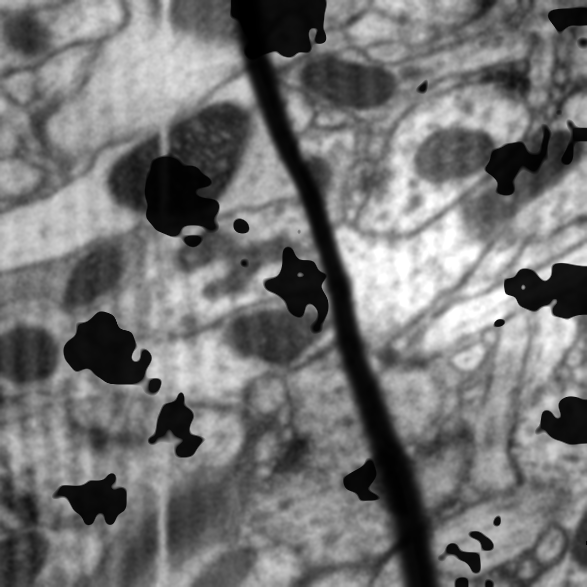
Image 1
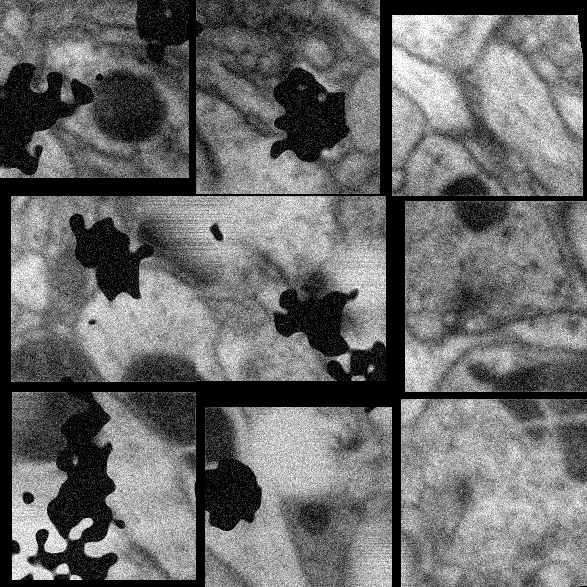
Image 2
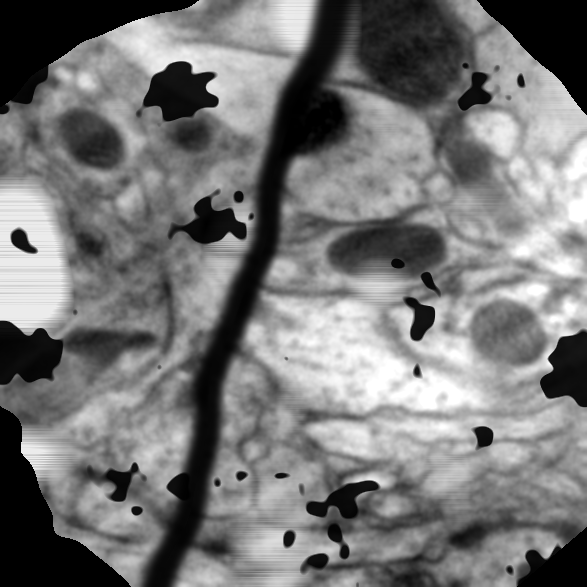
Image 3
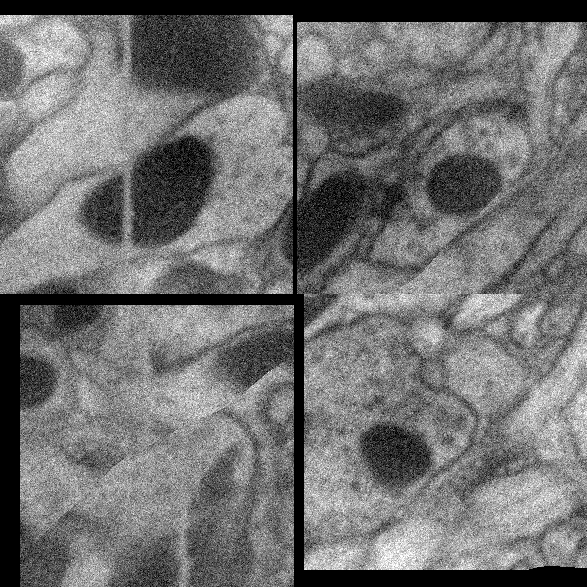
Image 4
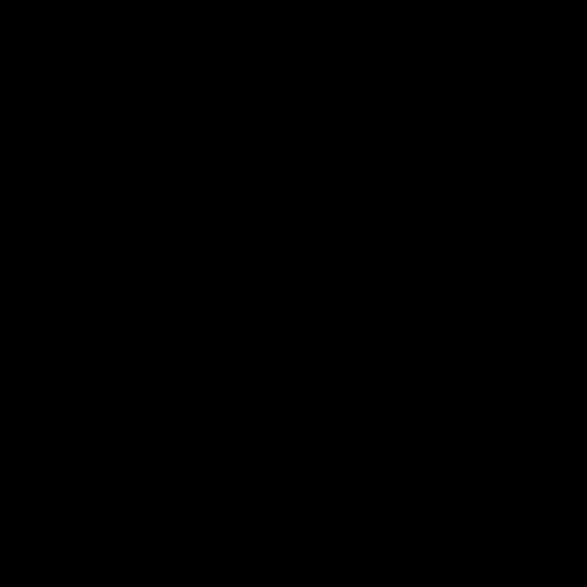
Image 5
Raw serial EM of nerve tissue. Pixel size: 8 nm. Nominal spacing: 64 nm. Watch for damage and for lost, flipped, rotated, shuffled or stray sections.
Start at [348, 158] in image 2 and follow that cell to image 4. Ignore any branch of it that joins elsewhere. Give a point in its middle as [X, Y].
[428, 336]

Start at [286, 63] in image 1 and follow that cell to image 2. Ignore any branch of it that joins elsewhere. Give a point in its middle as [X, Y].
[28, 277]

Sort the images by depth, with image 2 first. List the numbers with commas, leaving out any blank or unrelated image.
2, 3, 4, 1

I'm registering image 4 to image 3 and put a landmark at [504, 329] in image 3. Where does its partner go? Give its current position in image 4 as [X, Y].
[459, 185]

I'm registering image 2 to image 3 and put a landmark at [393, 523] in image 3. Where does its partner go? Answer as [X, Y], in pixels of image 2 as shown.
[319, 32]

